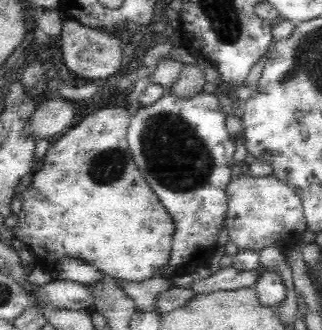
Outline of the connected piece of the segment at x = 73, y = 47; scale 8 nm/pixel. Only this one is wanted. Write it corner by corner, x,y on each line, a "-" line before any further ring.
72,19
63,22
60,35
60,56
70,74
76,78
84,80
108,80
109,77
118,74
121,68
122,48
120,37
115,33
104,32
103,30
93,30
84,28

